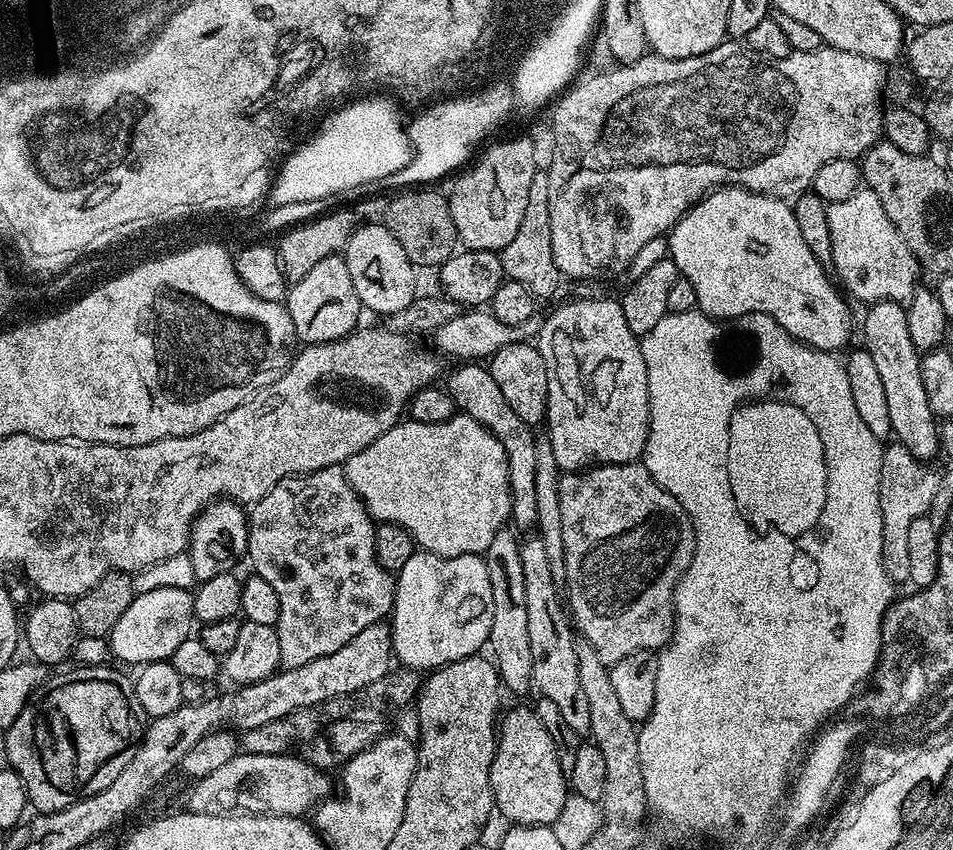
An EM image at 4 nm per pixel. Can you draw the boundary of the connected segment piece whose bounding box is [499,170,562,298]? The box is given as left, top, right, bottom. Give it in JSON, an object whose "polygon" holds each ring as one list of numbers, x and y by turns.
{"polygon":[[537,170,534,174,522,226,518,226,518,234,514,234,513,240,499,254,505,277,526,286,535,298,552,296,559,290,562,277,559,266,554,262,554,246,550,246,550,190,547,171]]}

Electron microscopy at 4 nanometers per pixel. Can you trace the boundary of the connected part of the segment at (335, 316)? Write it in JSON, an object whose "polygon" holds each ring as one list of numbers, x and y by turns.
{"polygon":[[337,254,330,258,322,258,322,262,314,262,309,272,289,287,286,307,290,314,290,322,294,322,297,341,301,345,343,340,353,331,361,323,359,320,362,305,354,290,354,282,350,278,350,270,343,255]]}

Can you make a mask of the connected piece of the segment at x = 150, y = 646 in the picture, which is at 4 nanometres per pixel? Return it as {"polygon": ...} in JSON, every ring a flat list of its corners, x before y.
{"polygon":[[162,587,161,589,137,593,127,608,120,623,126,634,126,658,136,666,171,659,173,652,191,637,195,612,194,594,185,588]]}

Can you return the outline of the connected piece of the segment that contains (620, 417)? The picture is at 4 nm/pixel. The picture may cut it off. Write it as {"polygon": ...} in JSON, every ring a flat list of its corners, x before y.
{"polygon":[[568,300,560,304,552,313,544,316,540,334,534,340,536,349,542,354,548,371,548,415,546,417,546,439,552,443,555,461,561,473,579,472,595,468,601,464,635,464,643,457,648,441,648,379,646,362,642,358,640,340,626,326,626,314,622,314,620,300]]}

